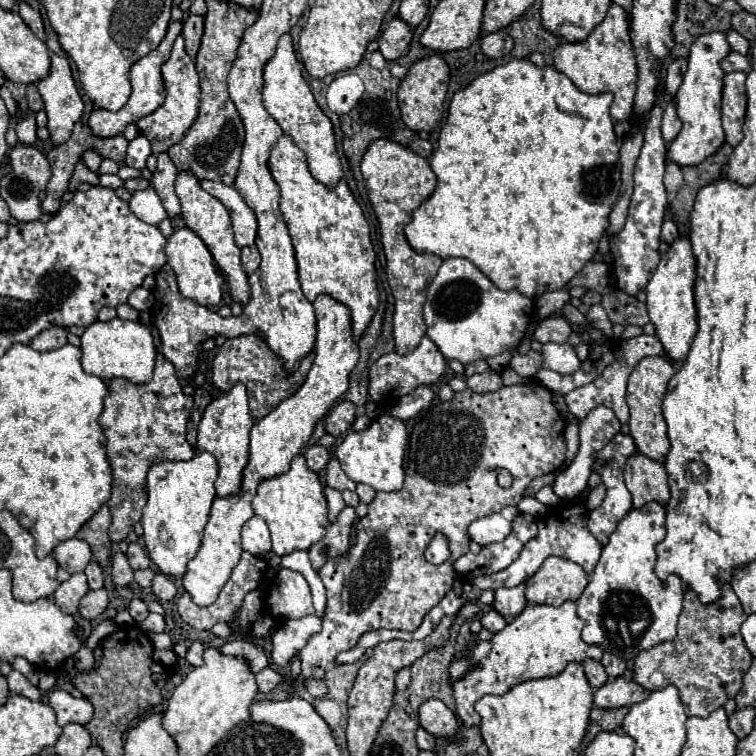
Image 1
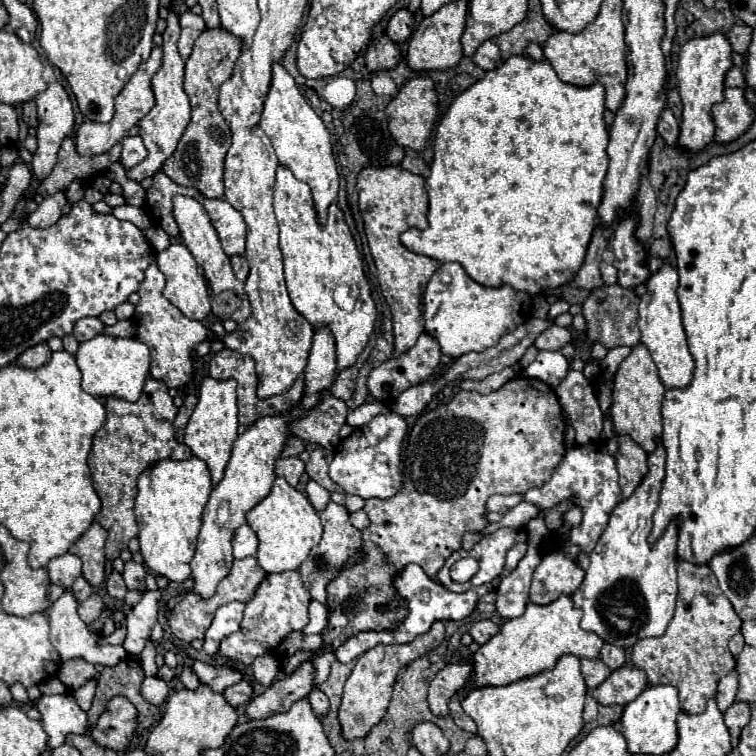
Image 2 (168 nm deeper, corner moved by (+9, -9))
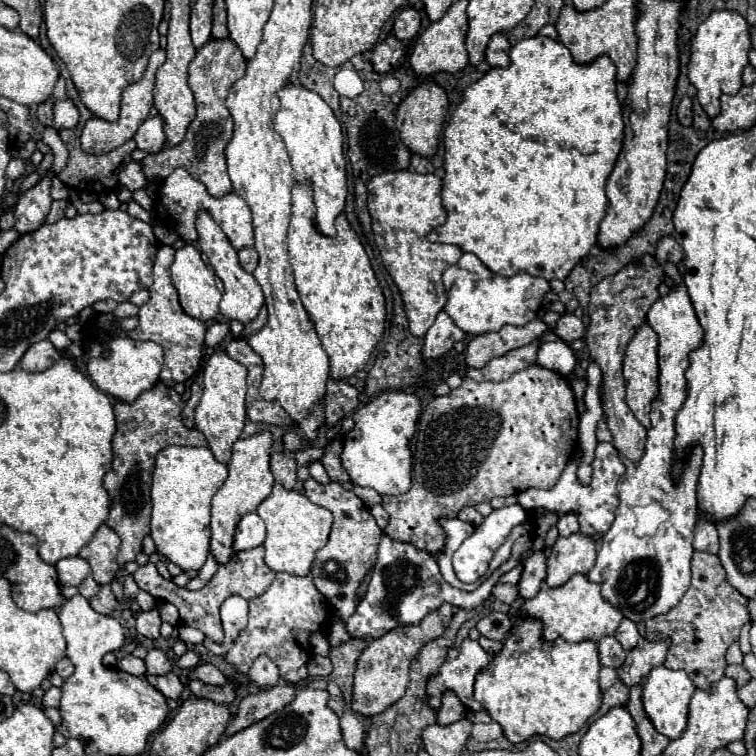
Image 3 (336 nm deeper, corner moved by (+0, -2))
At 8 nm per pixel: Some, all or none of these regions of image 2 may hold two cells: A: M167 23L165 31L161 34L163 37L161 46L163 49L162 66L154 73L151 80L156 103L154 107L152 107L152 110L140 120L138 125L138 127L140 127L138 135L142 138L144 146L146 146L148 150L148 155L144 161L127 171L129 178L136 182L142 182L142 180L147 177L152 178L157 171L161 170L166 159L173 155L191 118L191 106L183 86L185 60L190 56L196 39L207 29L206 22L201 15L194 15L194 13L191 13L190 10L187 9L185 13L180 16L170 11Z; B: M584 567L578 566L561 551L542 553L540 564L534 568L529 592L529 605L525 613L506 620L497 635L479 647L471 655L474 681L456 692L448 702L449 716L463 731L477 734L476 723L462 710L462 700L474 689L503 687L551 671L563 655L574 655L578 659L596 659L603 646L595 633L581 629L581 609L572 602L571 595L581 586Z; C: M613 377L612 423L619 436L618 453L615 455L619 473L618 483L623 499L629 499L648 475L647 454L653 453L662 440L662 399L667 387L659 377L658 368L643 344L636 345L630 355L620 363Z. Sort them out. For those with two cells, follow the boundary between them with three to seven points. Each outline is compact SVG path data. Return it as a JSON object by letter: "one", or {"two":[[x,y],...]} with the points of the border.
{"A":{"two":[[179,16],[180,32],[176,47],[179,54],[185,59]]},"B":{"two":[[570,596],[561,594],[548,604],[542,605],[529,602]]},"C":{"two":[[619,436],[629,436],[646,454]]}}

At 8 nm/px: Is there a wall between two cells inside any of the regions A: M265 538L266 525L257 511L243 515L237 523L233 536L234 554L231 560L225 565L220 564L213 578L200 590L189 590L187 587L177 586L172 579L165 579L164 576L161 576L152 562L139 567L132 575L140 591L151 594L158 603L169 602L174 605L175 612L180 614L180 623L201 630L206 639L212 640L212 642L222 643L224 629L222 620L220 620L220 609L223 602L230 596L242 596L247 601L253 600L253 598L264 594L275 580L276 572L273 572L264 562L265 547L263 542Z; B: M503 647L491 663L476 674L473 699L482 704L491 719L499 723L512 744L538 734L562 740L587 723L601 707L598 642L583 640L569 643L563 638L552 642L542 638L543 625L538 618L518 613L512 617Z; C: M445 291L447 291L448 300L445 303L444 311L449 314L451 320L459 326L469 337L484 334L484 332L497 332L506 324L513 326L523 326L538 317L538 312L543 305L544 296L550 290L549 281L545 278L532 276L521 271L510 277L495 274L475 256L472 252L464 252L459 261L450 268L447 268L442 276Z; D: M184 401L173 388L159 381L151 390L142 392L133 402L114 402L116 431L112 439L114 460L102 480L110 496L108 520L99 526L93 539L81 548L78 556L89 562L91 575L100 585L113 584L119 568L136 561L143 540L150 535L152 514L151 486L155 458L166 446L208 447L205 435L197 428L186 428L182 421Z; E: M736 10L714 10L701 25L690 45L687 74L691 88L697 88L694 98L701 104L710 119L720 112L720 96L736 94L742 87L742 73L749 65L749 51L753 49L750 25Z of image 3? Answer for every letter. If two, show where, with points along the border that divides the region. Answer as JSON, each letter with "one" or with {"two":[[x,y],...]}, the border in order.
{"A":{"two":[[262,545],[259,544],[234,552]]},"B":"one","C":"one","D":{"two":[[103,523],[108,525],[120,540],[116,555],[116,562],[120,566]]},"E":"one"}

